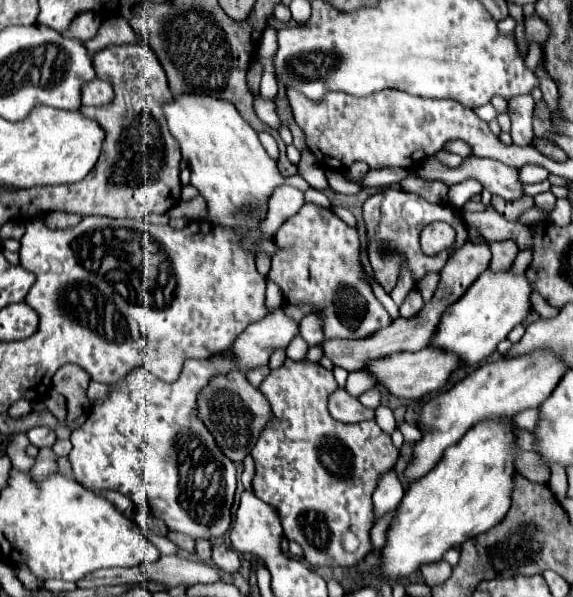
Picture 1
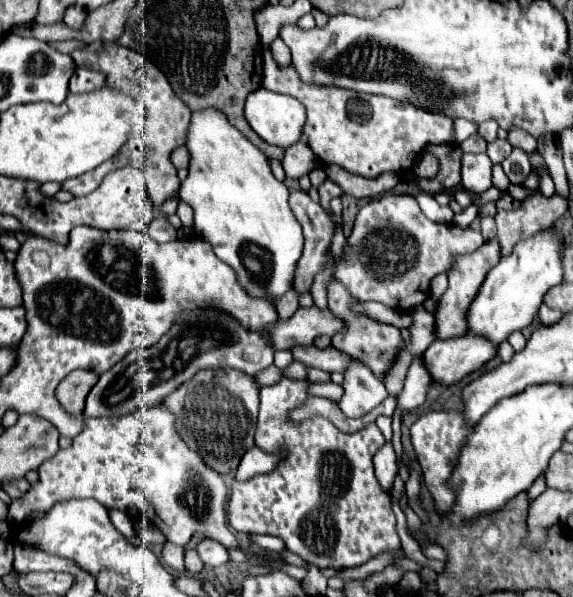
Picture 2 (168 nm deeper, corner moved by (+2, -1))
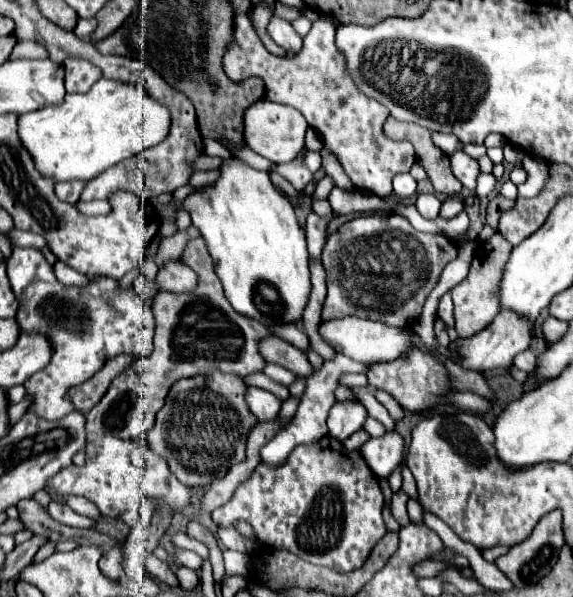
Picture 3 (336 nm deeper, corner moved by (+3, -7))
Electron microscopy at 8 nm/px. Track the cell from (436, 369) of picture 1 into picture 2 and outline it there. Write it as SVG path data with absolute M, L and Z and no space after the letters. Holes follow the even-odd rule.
M466 333L454 339L436 339L424 351L424 363L436 383L458 383L498 355L498 345L484 335Z

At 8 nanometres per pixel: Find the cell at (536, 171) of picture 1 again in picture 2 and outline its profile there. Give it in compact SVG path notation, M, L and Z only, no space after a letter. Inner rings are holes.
M494 165L494 167L492 167L492 185L494 185L496 189L500 189L500 191L504 191L504 189L510 185L510 181L508 181L502 165Z

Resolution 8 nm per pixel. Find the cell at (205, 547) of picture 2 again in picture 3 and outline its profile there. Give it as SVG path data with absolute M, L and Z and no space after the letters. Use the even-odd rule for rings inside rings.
M175 549L173 551L175 553L175 557L185 565L185 567L189 567L189 569L201 569L203 567L203 559L197 555L197 553L193 553L193 551L185 551L185 549Z

